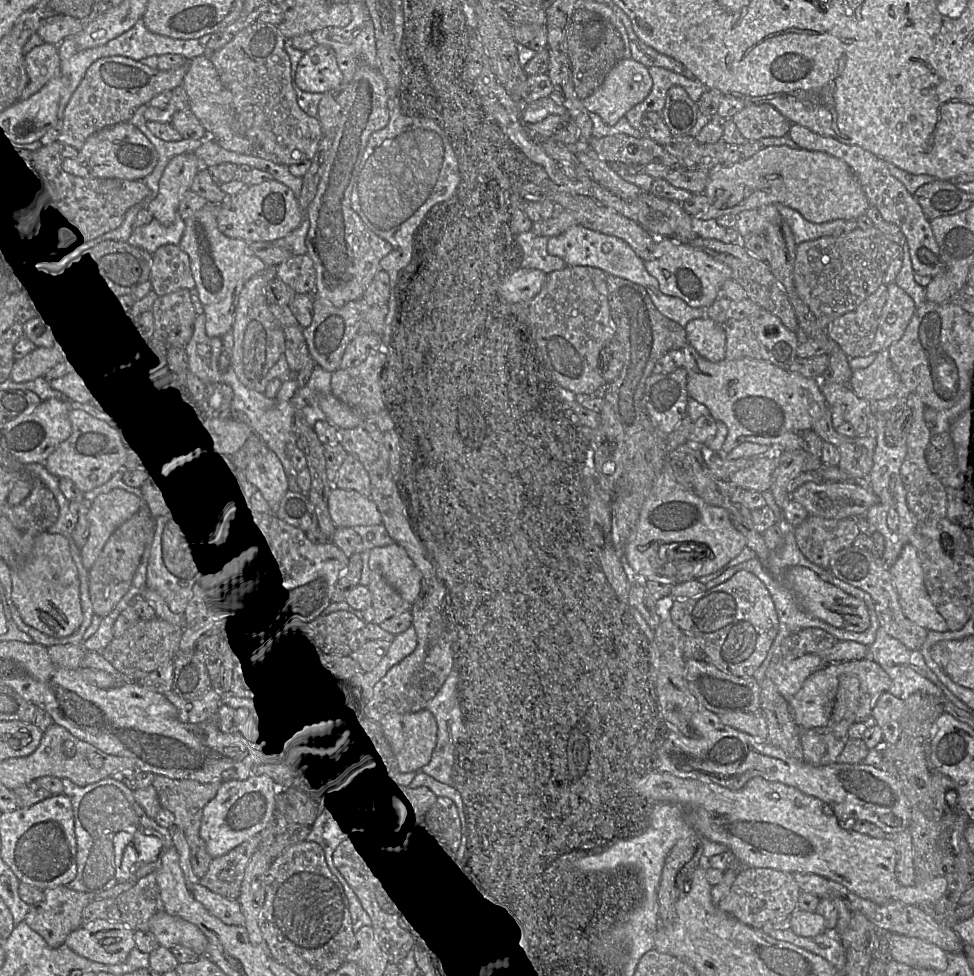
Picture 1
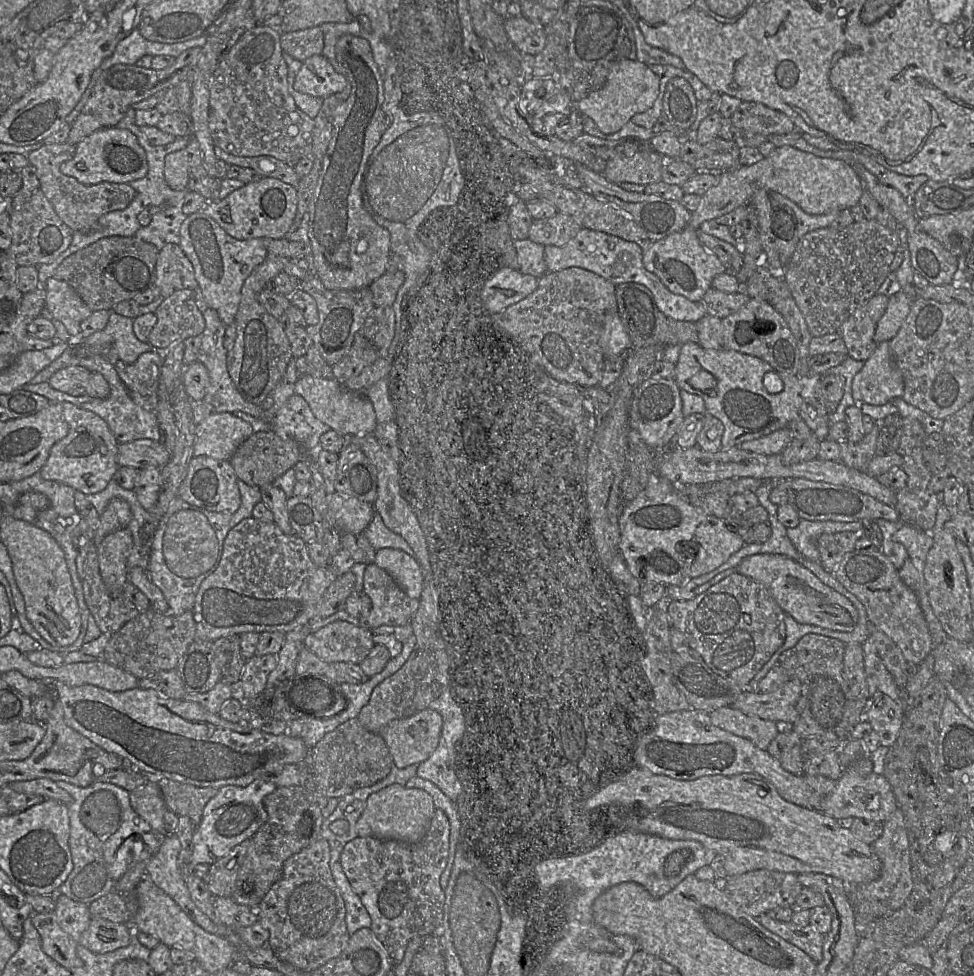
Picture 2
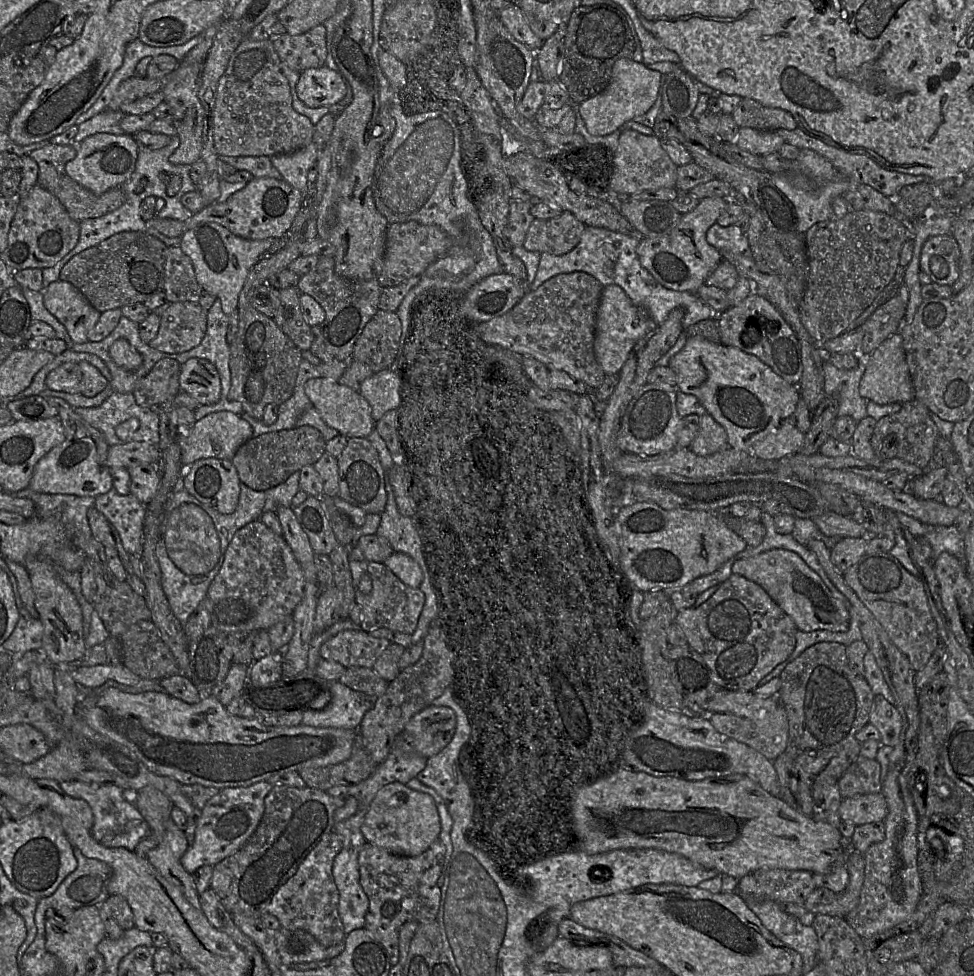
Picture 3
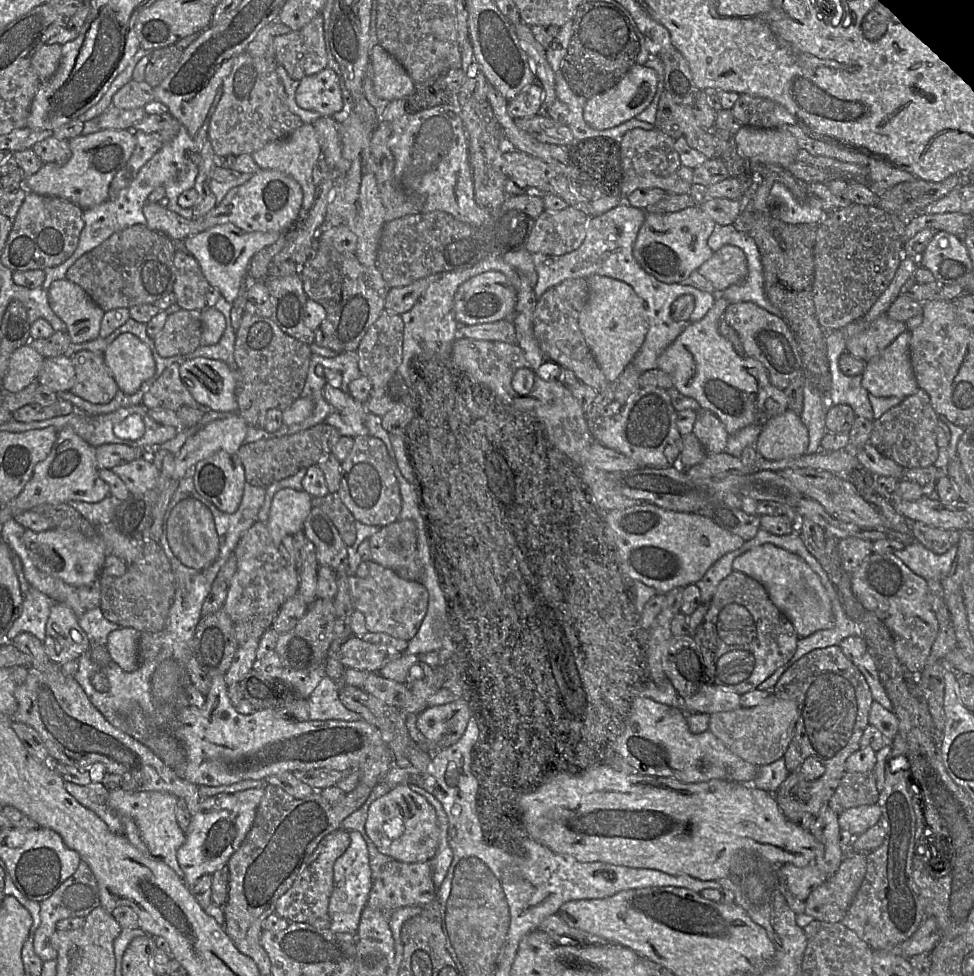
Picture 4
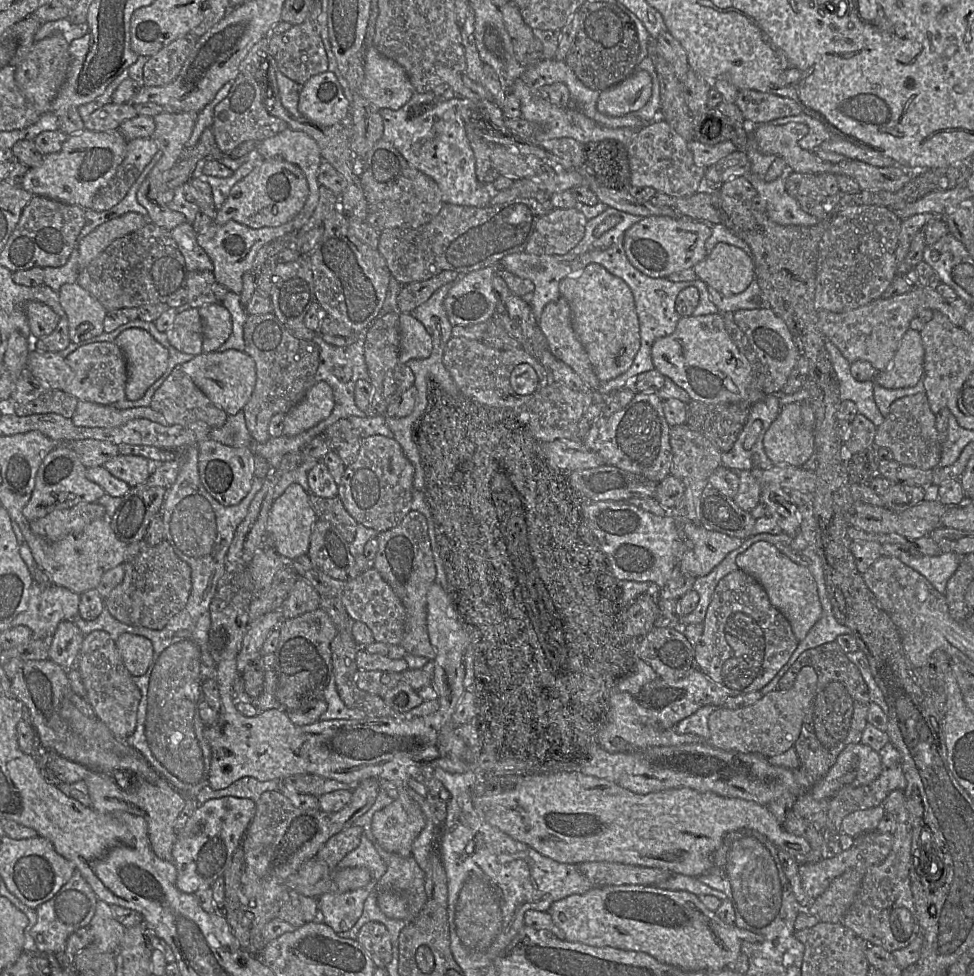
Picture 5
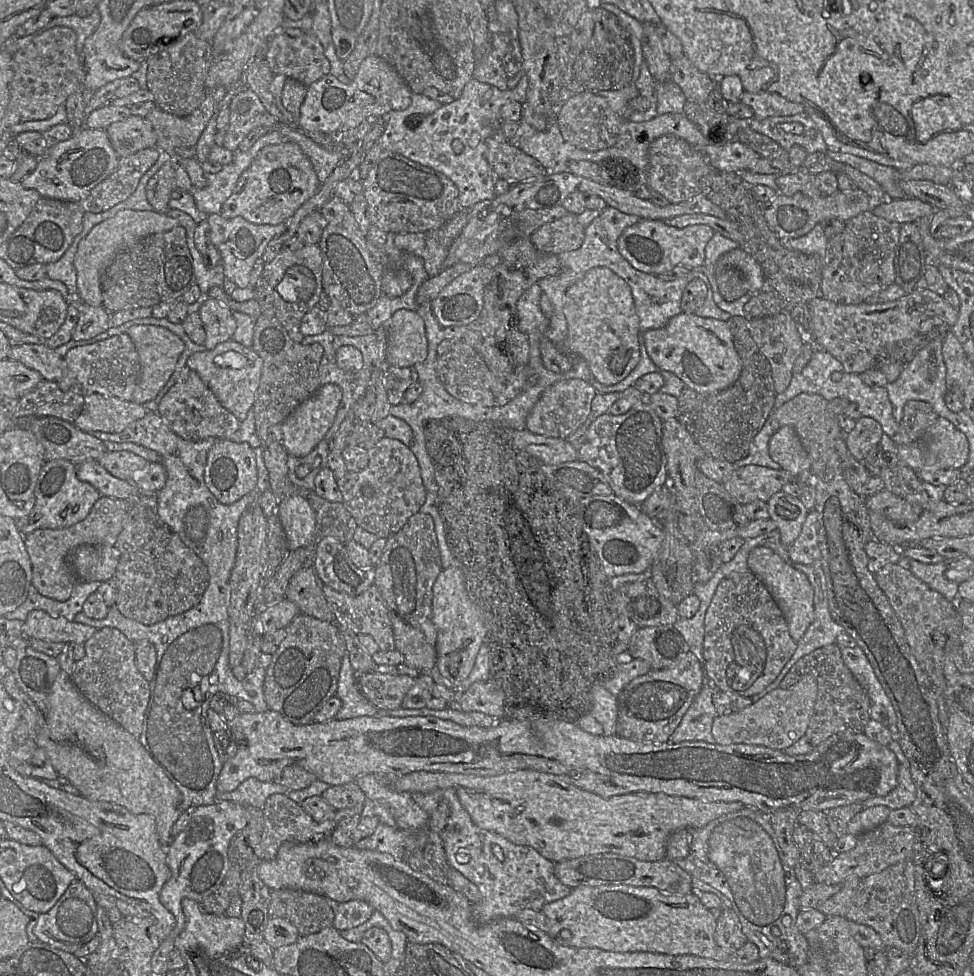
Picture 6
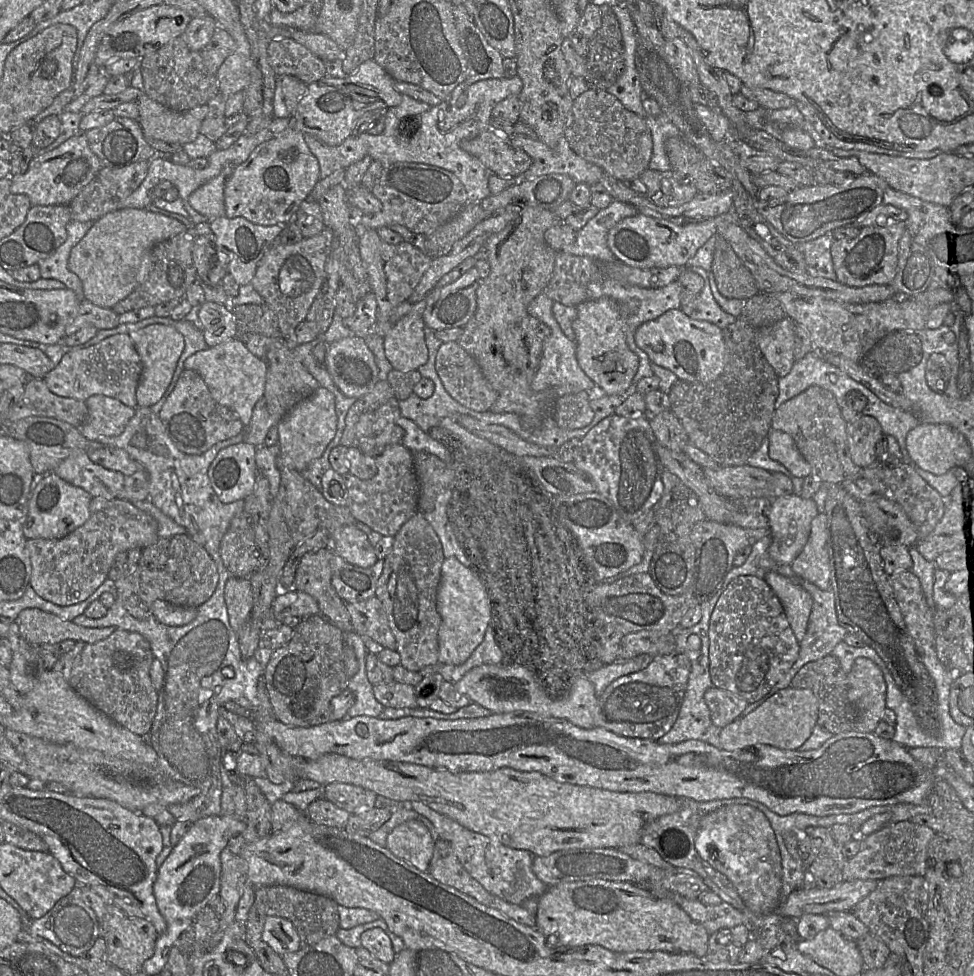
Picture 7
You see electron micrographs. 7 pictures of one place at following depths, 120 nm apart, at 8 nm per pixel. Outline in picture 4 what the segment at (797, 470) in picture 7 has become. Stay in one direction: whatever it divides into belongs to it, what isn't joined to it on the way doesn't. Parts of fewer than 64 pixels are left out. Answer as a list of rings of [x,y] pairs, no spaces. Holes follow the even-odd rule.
[[[787,409],[772,417],[761,431],[755,450],[767,460],[782,460],[806,454],[809,432],[801,416]]]

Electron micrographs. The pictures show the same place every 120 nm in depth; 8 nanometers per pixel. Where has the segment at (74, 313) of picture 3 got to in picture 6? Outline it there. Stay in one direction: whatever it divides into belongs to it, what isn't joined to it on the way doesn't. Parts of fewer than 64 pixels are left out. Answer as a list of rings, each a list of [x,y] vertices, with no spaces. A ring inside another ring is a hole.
[[[70,298],[79,312],[77,325],[72,333],[72,340],[80,341],[92,338],[110,328],[110,312],[103,306],[91,306],[77,298]]]

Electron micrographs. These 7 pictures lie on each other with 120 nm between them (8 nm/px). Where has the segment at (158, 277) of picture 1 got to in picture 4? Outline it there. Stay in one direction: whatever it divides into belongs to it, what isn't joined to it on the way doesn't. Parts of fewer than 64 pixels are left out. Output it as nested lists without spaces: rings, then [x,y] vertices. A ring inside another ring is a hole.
[[[177,249],[174,254],[175,283],[173,294],[176,304],[186,310],[207,308],[206,294],[210,284],[203,275],[196,259],[186,250]]]

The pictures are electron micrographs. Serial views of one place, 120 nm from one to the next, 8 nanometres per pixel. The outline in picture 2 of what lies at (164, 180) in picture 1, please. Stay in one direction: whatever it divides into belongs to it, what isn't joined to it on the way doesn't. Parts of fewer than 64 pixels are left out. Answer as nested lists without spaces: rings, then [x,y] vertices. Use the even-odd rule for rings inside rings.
[[[190,137],[188,145],[170,153],[165,158],[165,180],[172,190],[187,189],[191,168],[202,164],[202,152],[199,142]]]

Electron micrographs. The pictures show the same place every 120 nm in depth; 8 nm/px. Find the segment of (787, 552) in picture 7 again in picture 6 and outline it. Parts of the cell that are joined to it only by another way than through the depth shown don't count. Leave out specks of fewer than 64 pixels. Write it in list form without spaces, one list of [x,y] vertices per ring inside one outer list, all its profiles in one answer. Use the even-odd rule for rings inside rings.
[[[783,491],[776,493],[768,501],[768,511],[780,533],[782,545],[789,549],[801,534],[809,514],[798,498],[793,498]]]

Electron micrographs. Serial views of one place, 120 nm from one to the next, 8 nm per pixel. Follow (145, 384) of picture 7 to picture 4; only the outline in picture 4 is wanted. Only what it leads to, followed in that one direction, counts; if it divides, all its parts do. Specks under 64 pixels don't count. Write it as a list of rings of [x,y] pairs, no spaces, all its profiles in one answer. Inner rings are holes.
[[[129,332],[109,344],[103,356],[119,390],[129,395],[135,394],[156,371],[151,349]]]

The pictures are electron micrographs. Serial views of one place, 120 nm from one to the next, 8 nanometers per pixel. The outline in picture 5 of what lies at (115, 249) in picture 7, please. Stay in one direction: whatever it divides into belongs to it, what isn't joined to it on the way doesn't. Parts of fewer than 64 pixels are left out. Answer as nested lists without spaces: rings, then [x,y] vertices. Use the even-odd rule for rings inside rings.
[[[128,212],[99,225],[80,242],[79,271],[88,266],[114,240],[143,228],[149,222],[148,212],[147,216]]]

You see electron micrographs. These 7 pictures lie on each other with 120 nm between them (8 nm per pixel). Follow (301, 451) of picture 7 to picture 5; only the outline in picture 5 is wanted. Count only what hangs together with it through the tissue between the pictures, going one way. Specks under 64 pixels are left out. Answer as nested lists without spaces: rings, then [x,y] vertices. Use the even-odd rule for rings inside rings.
[[[324,381],[317,382],[303,400],[285,415],[283,435],[297,436],[306,432],[327,419],[334,405],[331,386]]]

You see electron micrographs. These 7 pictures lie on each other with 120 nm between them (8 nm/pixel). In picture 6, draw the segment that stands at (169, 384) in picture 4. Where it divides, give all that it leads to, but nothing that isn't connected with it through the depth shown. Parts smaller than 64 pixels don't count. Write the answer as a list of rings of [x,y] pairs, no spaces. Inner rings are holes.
[[[185,366],[174,385],[161,399],[157,413],[181,438],[198,442],[209,437],[227,439],[236,432],[241,421],[224,408],[208,385],[191,368]]]

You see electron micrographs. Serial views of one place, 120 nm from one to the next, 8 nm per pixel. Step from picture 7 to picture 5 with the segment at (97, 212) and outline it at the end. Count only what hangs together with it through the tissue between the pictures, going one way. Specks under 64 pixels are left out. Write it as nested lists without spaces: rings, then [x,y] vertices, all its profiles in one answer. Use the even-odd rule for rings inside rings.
[[[152,138],[129,141],[122,163],[113,178],[97,192],[91,209],[103,211],[118,204],[158,151],[159,148]]]

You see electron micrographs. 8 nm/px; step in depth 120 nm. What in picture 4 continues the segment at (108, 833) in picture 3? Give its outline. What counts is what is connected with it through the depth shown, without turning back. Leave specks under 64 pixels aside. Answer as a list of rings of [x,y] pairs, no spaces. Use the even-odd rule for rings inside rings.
[[[65,781],[64,787],[79,803],[97,814],[112,833],[124,834],[120,817],[108,806],[110,789],[103,783],[78,785]]]

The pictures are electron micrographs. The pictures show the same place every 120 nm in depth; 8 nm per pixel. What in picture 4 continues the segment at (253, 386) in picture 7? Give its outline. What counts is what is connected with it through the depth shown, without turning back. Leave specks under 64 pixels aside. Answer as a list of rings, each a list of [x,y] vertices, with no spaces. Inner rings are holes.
[[[200,356],[181,364],[180,374],[198,403],[211,410],[238,413],[236,368],[224,361]]]

